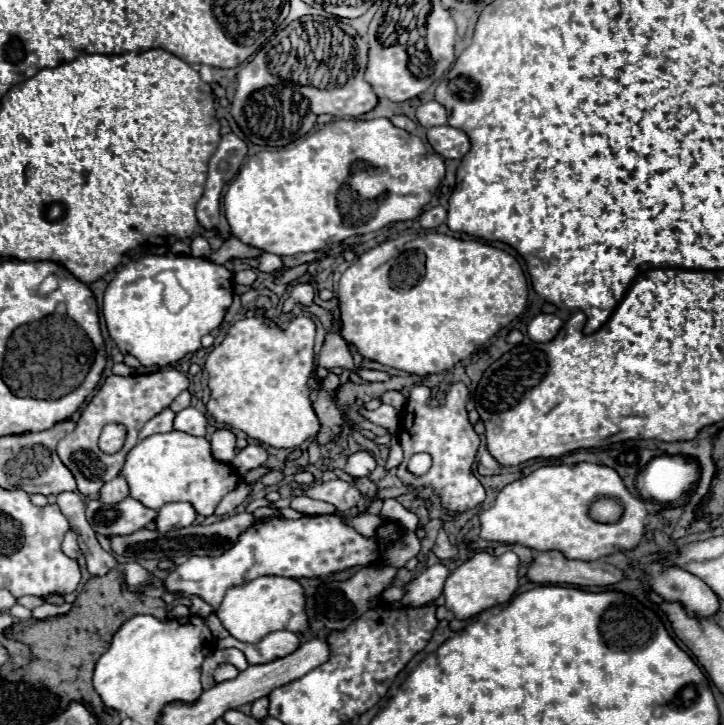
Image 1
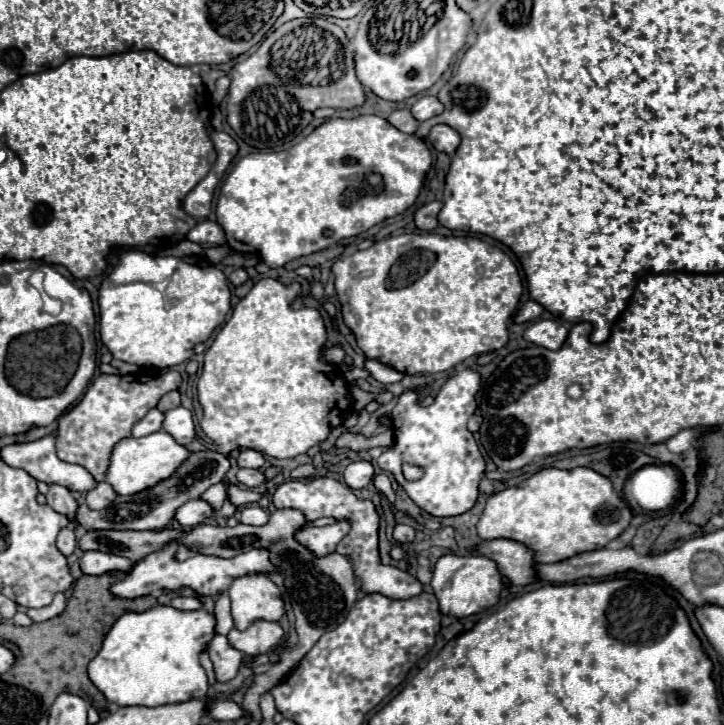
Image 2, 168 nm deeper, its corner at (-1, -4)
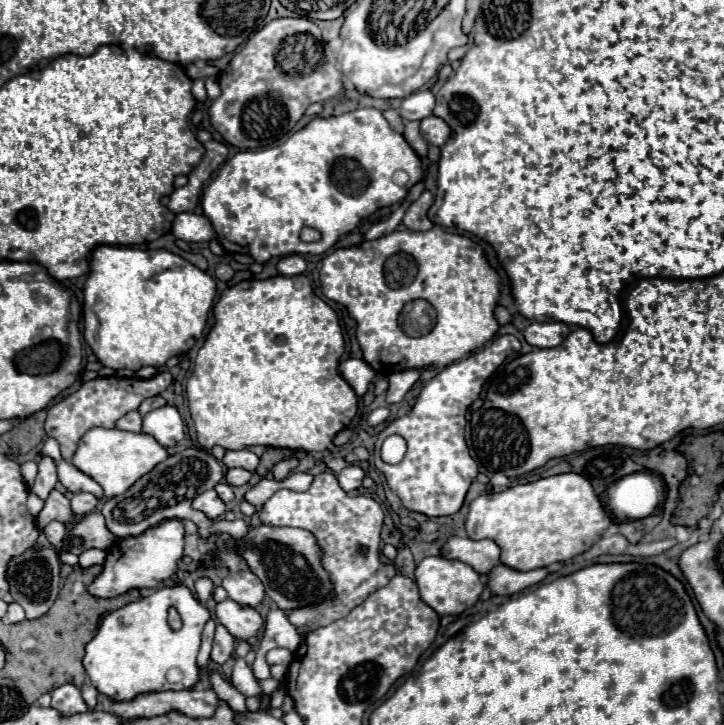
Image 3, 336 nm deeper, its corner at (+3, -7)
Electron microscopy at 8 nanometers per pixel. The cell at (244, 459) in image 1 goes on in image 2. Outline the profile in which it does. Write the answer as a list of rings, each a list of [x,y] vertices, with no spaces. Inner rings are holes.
[[[245,449],[239,453],[237,457],[237,465],[239,467],[249,467],[249,469],[261,469],[265,465],[265,457],[259,451],[253,449]]]

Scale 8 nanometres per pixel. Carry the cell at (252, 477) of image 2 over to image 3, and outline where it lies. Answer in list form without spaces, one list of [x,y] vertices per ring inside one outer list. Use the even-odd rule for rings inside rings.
[[[231,468],[231,470],[227,470],[227,474],[225,474],[225,480],[231,484],[231,486],[243,486],[243,484],[247,484],[249,480],[251,480],[251,472],[247,472],[247,470],[241,470],[241,468]]]

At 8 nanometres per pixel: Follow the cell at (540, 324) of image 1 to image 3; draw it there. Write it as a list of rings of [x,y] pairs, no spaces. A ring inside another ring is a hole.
[[[531,322],[523,334],[527,344],[535,348],[555,348],[563,344],[569,332],[569,326],[563,322]]]

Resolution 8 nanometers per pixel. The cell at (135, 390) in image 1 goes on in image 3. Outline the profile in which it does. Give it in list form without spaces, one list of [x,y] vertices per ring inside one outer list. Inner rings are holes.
[[[159,372],[153,378],[141,380],[141,378],[119,378],[119,376],[111,376],[111,378],[95,378],[89,382],[83,382],[81,388],[75,394],[69,394],[67,398],[63,398],[61,402],[57,402],[55,406],[49,408],[47,412],[47,420],[45,420],[45,432],[49,438],[55,438],[61,446],[61,456],[65,456],[65,460],[71,460],[83,434],[91,428],[115,428],[117,420],[121,416],[125,416],[131,410],[137,410],[139,404],[145,398],[157,396],[163,390],[167,390],[167,386],[171,386],[173,376],[171,372]]]

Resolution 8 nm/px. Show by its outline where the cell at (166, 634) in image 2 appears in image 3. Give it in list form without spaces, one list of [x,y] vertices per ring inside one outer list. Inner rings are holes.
[[[185,586],[159,588],[147,598],[109,612],[103,616],[95,638],[87,644],[87,654],[83,658],[91,686],[95,686],[99,694],[107,696],[111,702],[129,702],[139,694],[149,692],[193,688],[199,682],[199,668],[195,658],[201,646],[203,626],[209,618],[209,610],[199,604]],[[169,606],[175,606],[181,614],[183,624],[179,630],[171,630],[167,622]],[[169,668],[179,668],[183,672],[183,680],[179,684],[169,684],[165,680]]]

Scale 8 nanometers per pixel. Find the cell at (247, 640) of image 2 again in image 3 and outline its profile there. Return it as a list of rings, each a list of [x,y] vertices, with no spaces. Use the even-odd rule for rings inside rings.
[[[229,598],[217,604],[215,614],[219,622],[229,630],[229,634],[237,640],[255,638],[265,628],[265,620],[259,616],[255,608],[241,608],[237,602]]]

